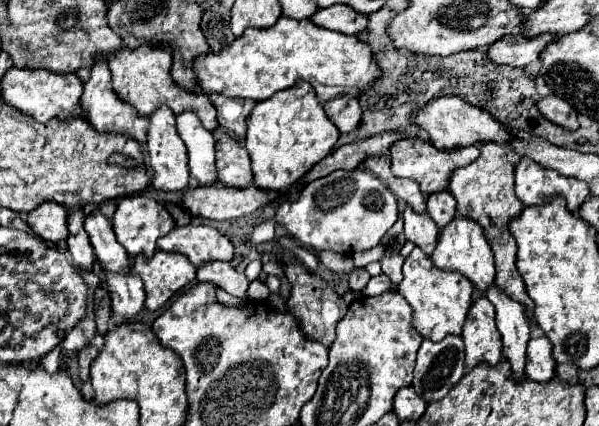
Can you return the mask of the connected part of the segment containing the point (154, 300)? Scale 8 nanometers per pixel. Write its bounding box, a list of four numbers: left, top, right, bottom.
[133,250,195,312]

